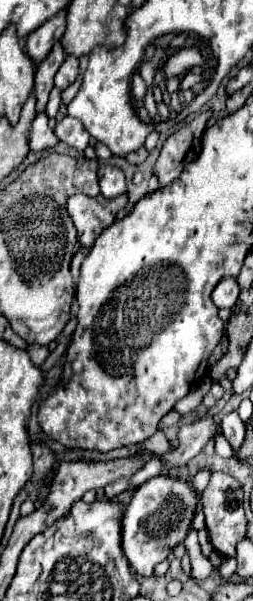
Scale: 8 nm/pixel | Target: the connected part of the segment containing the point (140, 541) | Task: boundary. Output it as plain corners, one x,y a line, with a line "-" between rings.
156,476
144,482
126,508
122,520
122,550
140,576
152,576
154,566
168,558
168,554
188,536
202,496
194,492
192,484
174,476

